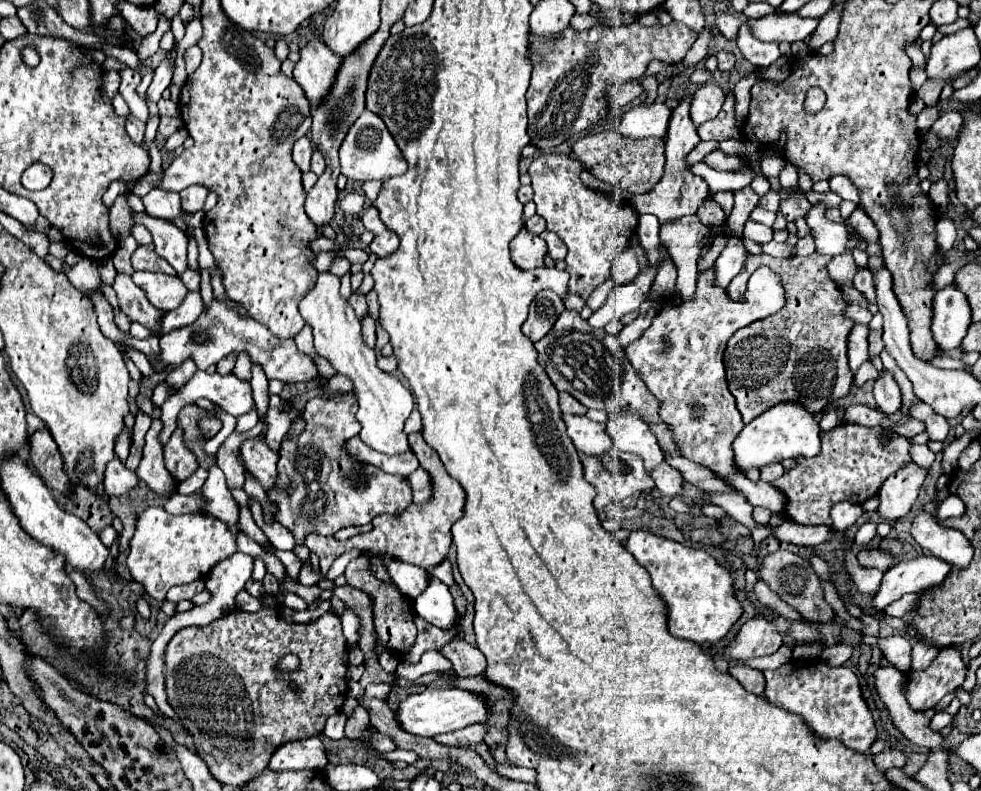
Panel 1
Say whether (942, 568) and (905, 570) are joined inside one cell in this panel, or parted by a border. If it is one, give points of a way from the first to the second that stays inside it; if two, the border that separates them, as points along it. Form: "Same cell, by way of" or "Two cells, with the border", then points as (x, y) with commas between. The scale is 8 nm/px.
Same cell, by way of (923, 567)

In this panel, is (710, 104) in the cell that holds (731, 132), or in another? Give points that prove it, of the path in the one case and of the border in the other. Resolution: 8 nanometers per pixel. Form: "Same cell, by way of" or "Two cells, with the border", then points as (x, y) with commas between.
Two cells, with the border (697, 128), (702, 123), (711, 121), (714, 117), (718, 116), (725, 101), (726, 91)

